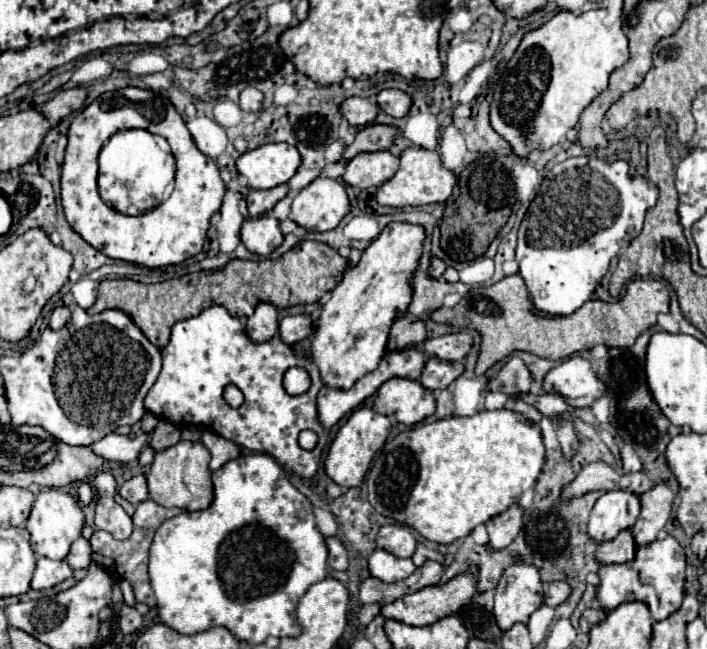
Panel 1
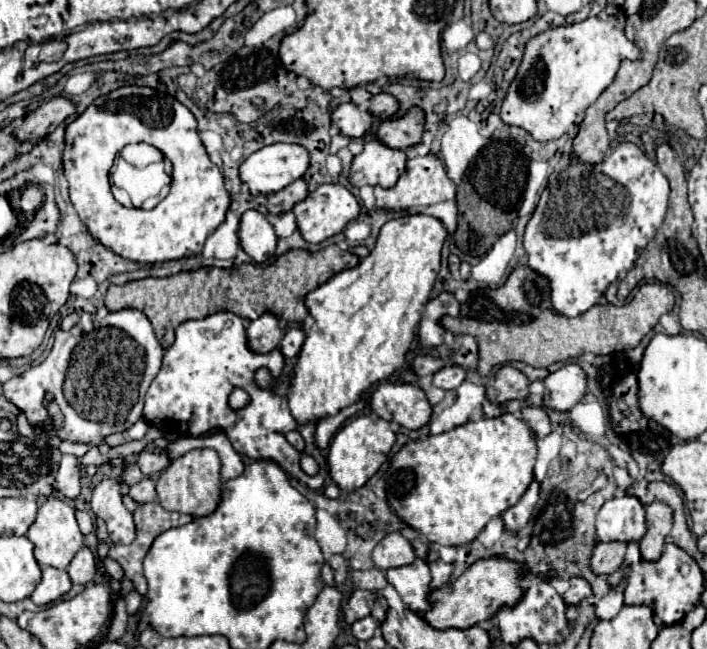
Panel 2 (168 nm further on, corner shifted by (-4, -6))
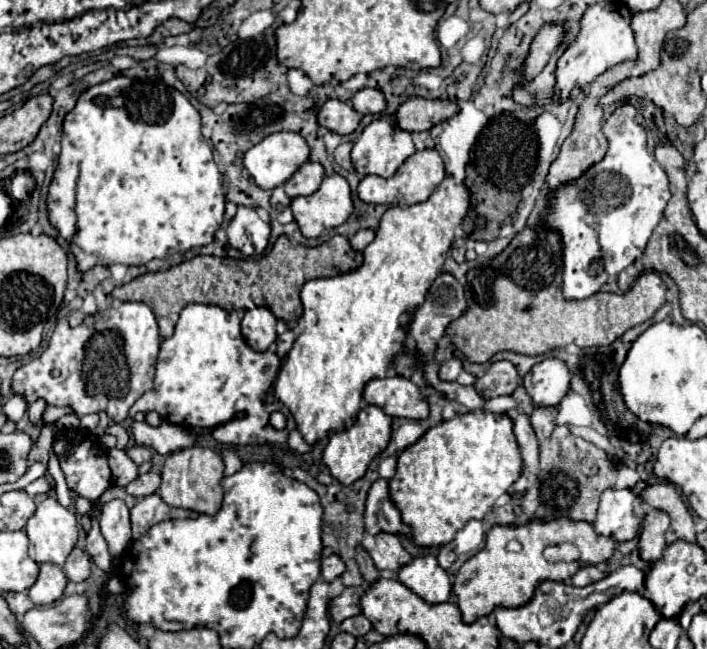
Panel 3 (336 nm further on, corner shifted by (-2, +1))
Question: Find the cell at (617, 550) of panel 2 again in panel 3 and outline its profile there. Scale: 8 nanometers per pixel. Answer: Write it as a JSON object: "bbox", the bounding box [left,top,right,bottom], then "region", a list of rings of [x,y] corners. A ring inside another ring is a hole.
{"bbox":[453,518,615,624],"region":[[[555,518],[555,520],[531,520],[523,526],[505,526],[495,524],[485,538],[485,546],[469,558],[461,570],[455,574],[453,580],[453,594],[457,598],[457,606],[461,608],[463,622],[471,624],[481,616],[489,616],[495,608],[505,606],[523,606],[533,598],[533,590],[543,580],[557,580],[563,582],[571,578],[579,568],[591,564],[603,564],[611,558],[615,550],[615,540],[605,538],[593,530],[589,522],[573,522],[573,518]],[[507,542],[517,542],[521,546],[519,552],[507,550]],[[571,542],[579,548],[581,558],[575,562],[557,562],[551,564],[543,558],[543,550],[553,544]]]}

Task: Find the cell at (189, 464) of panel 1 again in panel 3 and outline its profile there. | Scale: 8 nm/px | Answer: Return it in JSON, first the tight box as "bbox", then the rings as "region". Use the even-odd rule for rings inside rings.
{"bbox":[159,446,223,514],"region":[[[191,446],[173,452],[163,466],[161,472],[161,488],[159,496],[175,508],[187,508],[195,510],[199,514],[217,514],[223,502],[223,490],[221,490],[221,478],[223,478],[223,458],[211,448],[203,446]]]}

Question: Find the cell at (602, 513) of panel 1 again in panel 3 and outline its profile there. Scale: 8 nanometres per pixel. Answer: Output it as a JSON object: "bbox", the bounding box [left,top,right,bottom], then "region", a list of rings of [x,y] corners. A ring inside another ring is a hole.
{"bbox":[595,488,650,542],"region":[[[609,488],[601,494],[595,532],[613,538],[615,542],[633,540],[641,528],[641,520],[650,506],[631,490]]]}

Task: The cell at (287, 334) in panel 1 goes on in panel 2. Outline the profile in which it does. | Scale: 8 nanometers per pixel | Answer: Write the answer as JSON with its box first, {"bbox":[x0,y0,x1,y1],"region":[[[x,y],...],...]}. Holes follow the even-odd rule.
{"bbox":[281,327,305,357],"region":[[[291,327],[287,329],[283,341],[281,341],[281,353],[285,357],[295,357],[299,355],[301,347],[303,347],[303,341],[305,341],[305,331],[301,327]]]}

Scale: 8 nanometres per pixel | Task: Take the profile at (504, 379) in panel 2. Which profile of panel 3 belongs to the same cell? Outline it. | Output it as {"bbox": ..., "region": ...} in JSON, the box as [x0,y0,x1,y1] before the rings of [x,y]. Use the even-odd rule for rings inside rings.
{"bbox":[475,360,521,398],"region":[[[507,360],[493,362],[491,368],[485,372],[483,378],[475,380],[475,390],[483,398],[497,398],[497,396],[509,396],[519,386],[521,376],[517,374],[515,366]]]}

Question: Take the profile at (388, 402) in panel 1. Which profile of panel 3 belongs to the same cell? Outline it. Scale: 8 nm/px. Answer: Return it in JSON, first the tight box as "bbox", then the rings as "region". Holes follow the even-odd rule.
{"bbox":[363,376,429,420],"region":[[[403,376],[373,378],[373,382],[365,384],[363,398],[393,418],[425,420],[429,416],[429,404],[421,388]]]}

